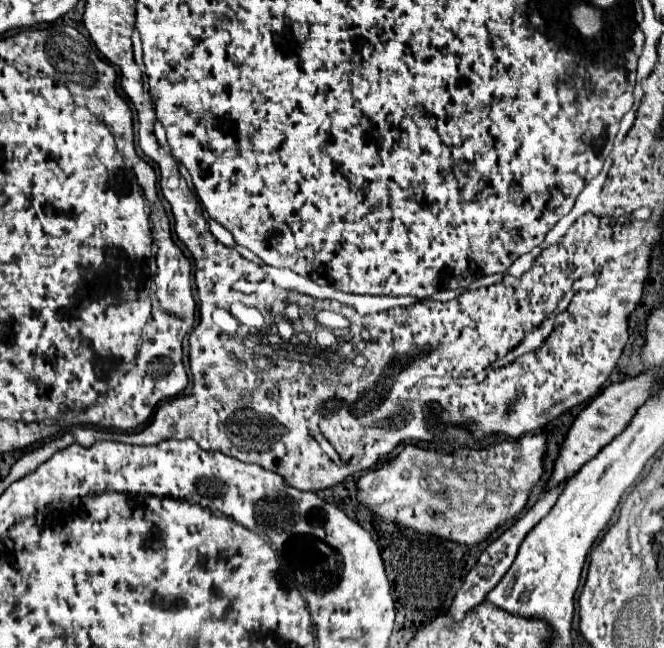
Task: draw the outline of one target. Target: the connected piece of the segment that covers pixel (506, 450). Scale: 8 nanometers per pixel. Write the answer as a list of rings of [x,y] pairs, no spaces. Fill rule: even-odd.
[[[546,434],[528,438],[528,446],[518,440],[518,442],[500,442],[500,444],[490,444],[486,448],[480,450],[460,450],[454,456],[444,456],[440,452],[434,450],[422,450],[416,448],[415,445],[407,444],[406,448],[388,464],[384,464],[378,470],[370,470],[366,472],[360,480],[358,480],[358,500],[370,508],[372,512],[376,512],[378,516],[382,516],[388,522],[388,516],[392,518],[392,522],[398,522],[418,534],[434,534],[440,536],[444,540],[454,540],[460,544],[478,544],[482,540],[486,540],[490,536],[490,532],[494,532],[494,528],[498,528],[500,524],[508,522],[510,518],[514,518],[528,502],[528,494],[530,488],[540,480],[542,476],[542,454],[546,450]],[[504,470],[506,472],[506,488],[500,488],[500,476],[492,474]],[[488,478],[494,478],[496,482],[490,484]]]

